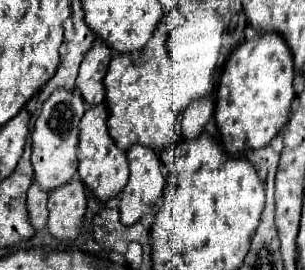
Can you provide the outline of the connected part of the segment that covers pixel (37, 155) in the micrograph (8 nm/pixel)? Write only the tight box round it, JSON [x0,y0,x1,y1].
[32,89,86,193]

